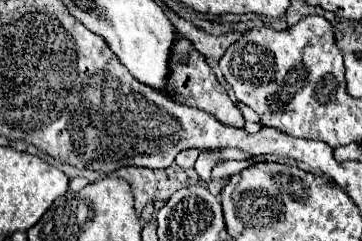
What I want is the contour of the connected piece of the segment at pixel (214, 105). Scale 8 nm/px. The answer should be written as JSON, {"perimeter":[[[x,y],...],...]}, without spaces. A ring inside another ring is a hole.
{"perimeter":[[[180,37],[174,41],[172,49],[170,49],[170,59],[168,59],[168,79],[166,79],[166,91],[162,91],[166,97],[188,105],[188,107],[196,107],[202,109],[206,113],[210,113],[212,117],[216,117],[220,123],[224,125],[232,125],[232,127],[244,127],[244,117],[238,111],[236,103],[228,97],[228,93],[224,91],[224,87],[218,83],[214,71],[208,67],[206,59],[202,53],[198,53],[198,49],[192,45],[190,39]]]}

